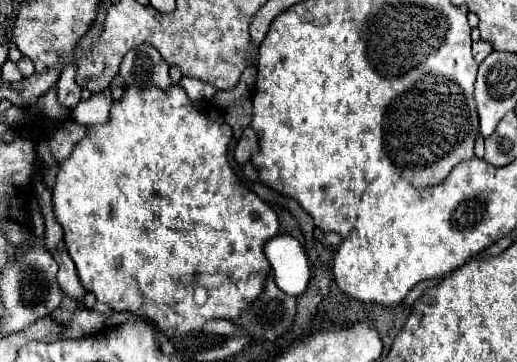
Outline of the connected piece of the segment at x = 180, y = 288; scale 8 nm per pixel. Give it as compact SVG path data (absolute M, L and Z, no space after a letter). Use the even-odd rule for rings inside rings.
M170 86L168 90L158 88L126 88L124 98L112 104L110 120L106 124L90 126L88 136L76 144L70 158L60 164L60 172L56 184L52 188L54 200L54 214L56 220L64 228L64 242L68 254L72 256L78 276L88 292L96 294L96 300L108 304L116 312L132 312L140 318L148 319L160 332L166 336L180 336L192 330L202 330L208 320L224 318L224 320L238 320L242 310L246 310L260 294L264 280L270 272L270 262L264 256L266 240L278 234L280 222L276 212L262 202L250 188L246 188L238 176L234 174L228 162L228 144L232 140L232 128L226 124L222 110L214 102L194 102L186 96L182 86Z

